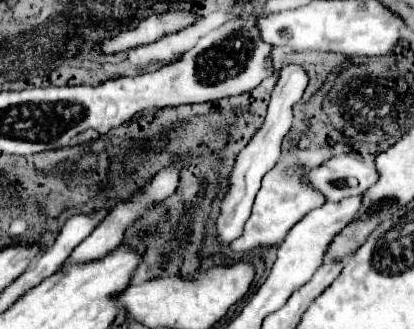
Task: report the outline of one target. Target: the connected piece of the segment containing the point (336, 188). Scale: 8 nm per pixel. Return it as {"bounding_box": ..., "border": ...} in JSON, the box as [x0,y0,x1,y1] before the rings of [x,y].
{"bounding_box":[311,156,379,202],"border":[[[353,156],[331,158],[315,174],[311,174],[311,182],[315,182],[317,190],[323,190],[331,202],[339,202],[339,198],[361,194],[371,188],[379,180],[377,168],[367,166]]]}

